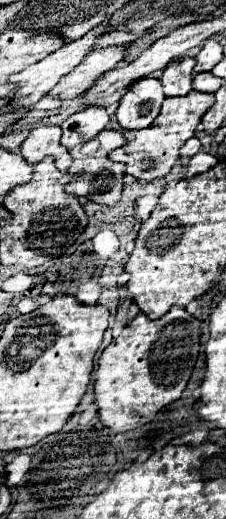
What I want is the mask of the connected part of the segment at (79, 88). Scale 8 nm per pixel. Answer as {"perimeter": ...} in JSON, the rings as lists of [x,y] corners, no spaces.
{"perimeter":[[[125,45],[91,51],[71,73],[61,77],[61,81],[47,95],[61,99],[61,101],[63,99],[75,99],[87,87],[91,87],[99,75],[113,69],[123,59],[123,49],[125,49]]]}

